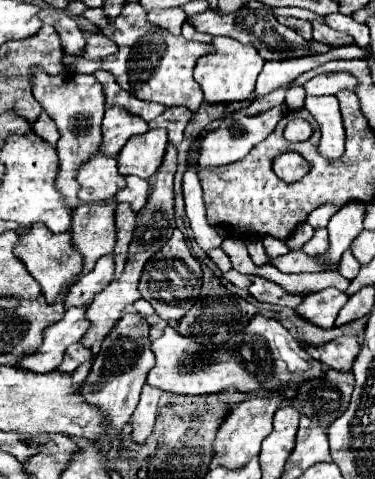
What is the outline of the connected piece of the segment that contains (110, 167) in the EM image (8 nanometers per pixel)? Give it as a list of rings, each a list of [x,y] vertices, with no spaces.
[[[95,154],[77,170],[79,194],[81,202],[99,202],[115,196],[119,188],[125,184],[125,176],[119,174],[117,158]]]

